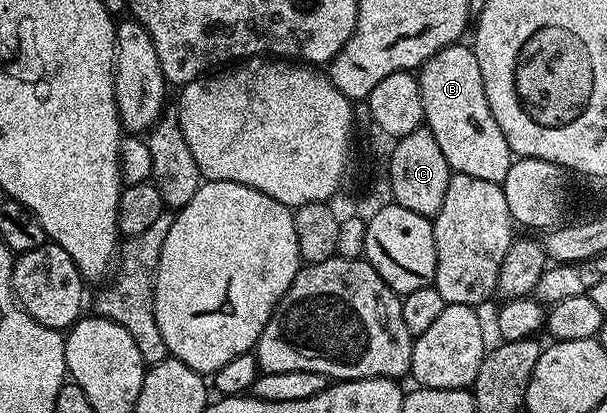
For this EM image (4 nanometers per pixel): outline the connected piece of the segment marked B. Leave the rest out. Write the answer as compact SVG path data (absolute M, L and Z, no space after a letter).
M465 42L448 44L427 58L416 77L423 94L425 124L435 134L435 142L439 142L439 150L443 150L450 169L456 174L471 174L471 178L502 185L515 157L507 138L503 138L503 130L499 130L499 122L495 122L495 114L491 114L483 74L472 47Z

